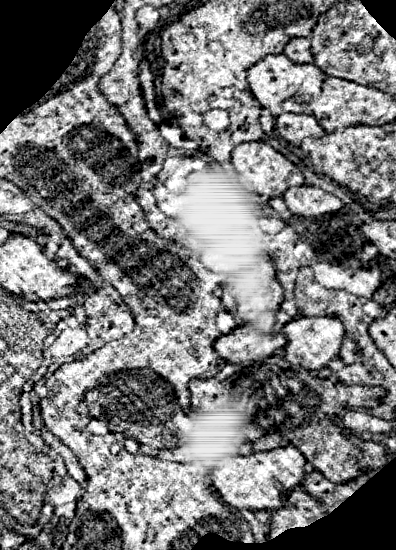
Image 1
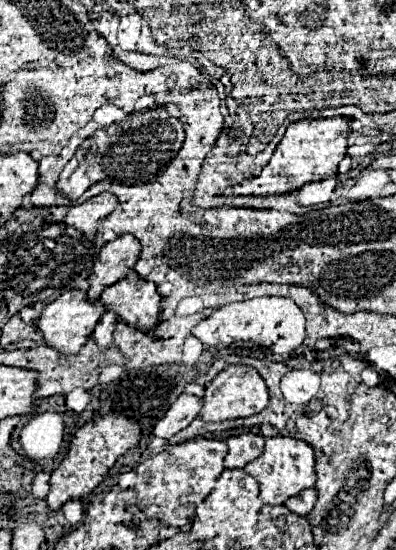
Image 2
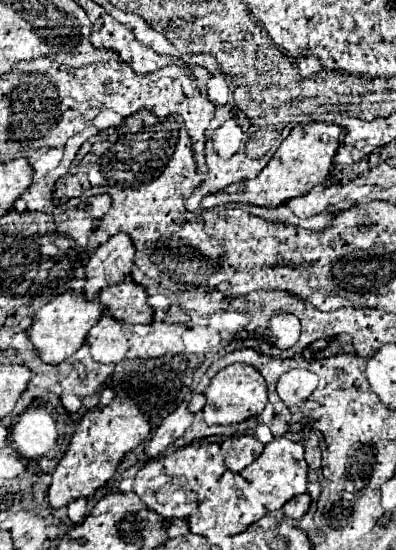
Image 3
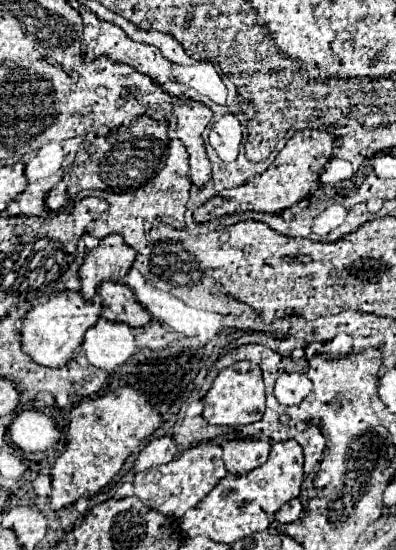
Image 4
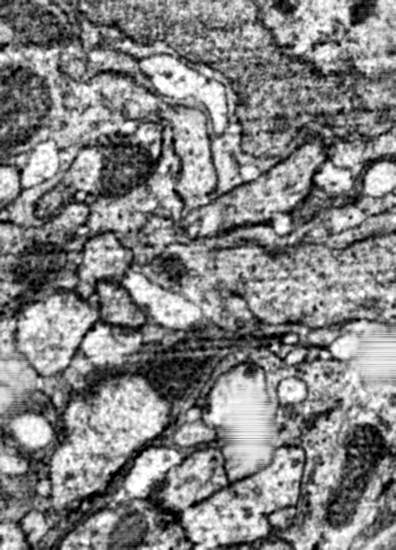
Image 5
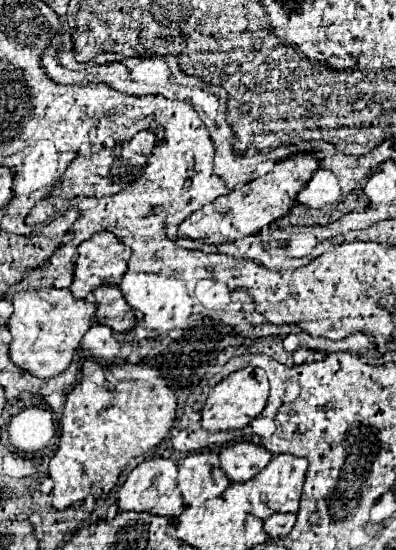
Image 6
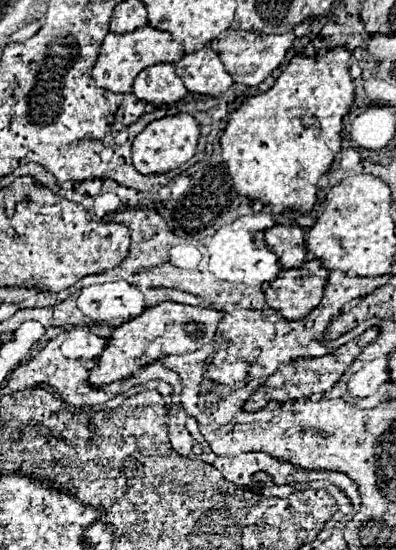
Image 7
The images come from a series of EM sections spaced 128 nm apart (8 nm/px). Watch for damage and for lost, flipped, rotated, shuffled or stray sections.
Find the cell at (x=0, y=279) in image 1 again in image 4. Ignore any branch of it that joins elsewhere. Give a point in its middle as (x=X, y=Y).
(x=295, y=174)

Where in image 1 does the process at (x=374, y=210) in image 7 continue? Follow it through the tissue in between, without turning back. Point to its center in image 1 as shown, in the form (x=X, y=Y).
(x=311, y=341)

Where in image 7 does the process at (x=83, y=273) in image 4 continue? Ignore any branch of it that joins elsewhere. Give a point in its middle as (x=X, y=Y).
(x=293, y=294)

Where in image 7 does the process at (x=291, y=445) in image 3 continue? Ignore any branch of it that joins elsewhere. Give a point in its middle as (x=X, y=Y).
(x=121, y=56)

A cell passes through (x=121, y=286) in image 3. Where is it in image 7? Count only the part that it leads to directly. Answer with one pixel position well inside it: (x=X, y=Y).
(x=285, y=240)

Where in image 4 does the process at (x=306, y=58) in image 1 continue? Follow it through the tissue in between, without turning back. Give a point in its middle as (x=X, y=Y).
(x=292, y=512)

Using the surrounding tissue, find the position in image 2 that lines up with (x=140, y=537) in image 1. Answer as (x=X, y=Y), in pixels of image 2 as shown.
(x=37, y=61)

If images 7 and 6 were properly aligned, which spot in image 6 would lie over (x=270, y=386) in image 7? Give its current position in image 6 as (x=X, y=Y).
(x=122, y=167)

